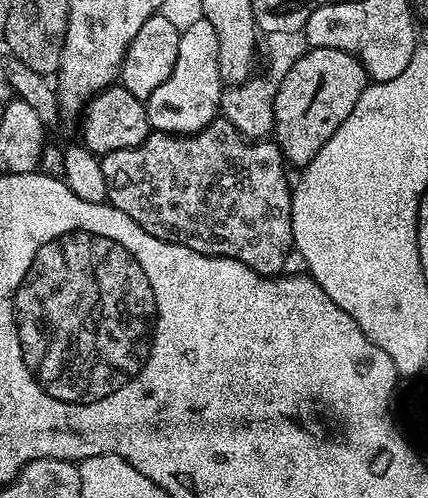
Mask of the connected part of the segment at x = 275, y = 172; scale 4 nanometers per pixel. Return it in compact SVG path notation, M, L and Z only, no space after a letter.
M216 117L207 127L193 135L170 135L156 131L148 135L145 141L141 141L141 145L137 145L133 149L117 149L113 153L102 156L101 162L105 175L105 185L107 186L106 202L110 203L112 207L121 209L121 213L125 213L125 217L133 217L133 221L137 221L137 225L141 225L141 229L145 229L145 233L149 233L161 241L169 241L182 247L188 247L202 255L236 259L245 265L249 265L249 269L253 269L258 275L274 277L286 268L283 266L287 263L287 254L292 254L293 251L291 242L292 184L289 179L287 183L288 168L285 166L284 157L279 151L279 145L270 138L258 141L246 139L241 133L237 133L237 129L228 119Z

